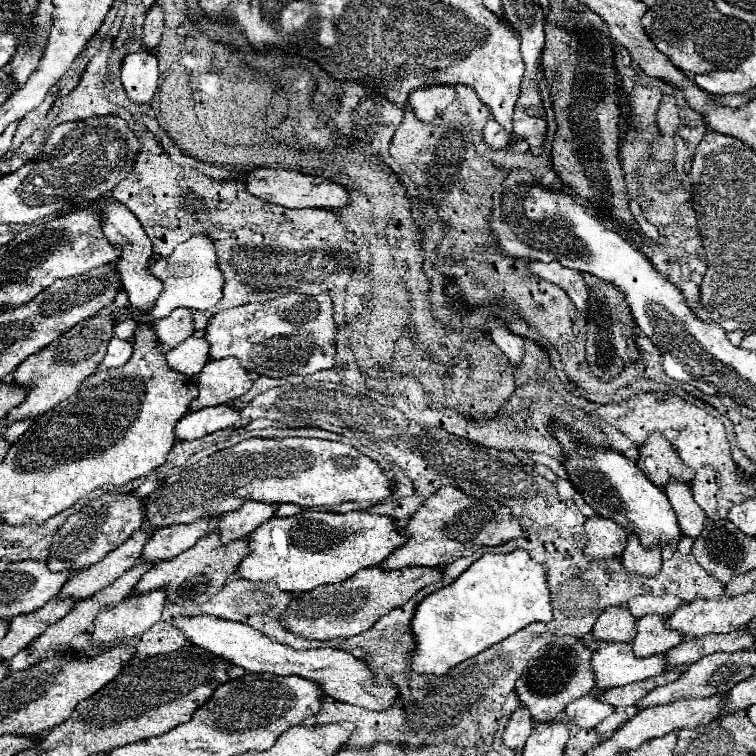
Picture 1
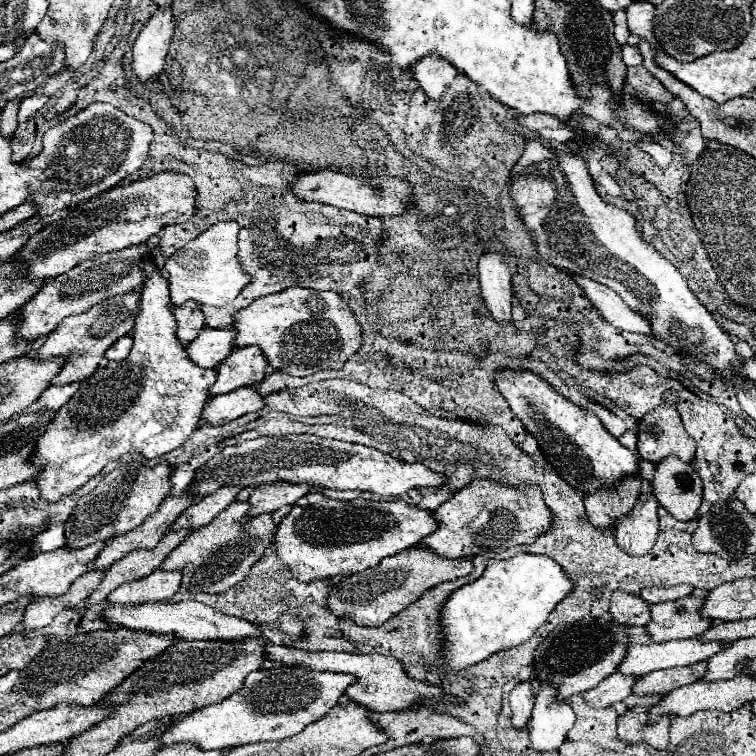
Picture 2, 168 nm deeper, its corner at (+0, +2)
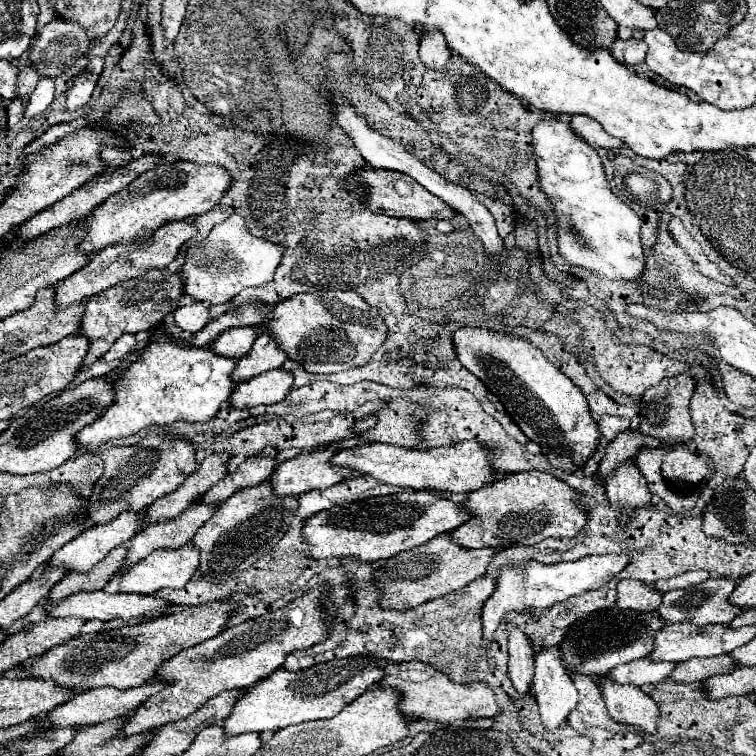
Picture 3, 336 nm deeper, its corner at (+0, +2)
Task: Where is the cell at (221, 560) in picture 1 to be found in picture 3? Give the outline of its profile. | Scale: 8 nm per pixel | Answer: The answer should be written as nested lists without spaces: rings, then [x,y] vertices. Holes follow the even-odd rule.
[[[268,483],[246,487],[228,501],[224,501],[216,513],[204,523],[190,541],[200,551],[198,573],[212,583],[222,583],[238,577],[242,571],[250,569],[254,561],[264,557],[284,537],[288,527],[292,525],[298,511],[298,497],[276,497],[270,491]]]

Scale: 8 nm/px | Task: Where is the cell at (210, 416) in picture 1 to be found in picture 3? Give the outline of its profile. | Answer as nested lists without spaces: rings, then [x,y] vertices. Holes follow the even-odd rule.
[[[272,369],[264,375],[256,375],[246,383],[238,383],[230,395],[232,409],[248,409],[254,405],[278,403],[292,387],[292,375],[284,369]]]

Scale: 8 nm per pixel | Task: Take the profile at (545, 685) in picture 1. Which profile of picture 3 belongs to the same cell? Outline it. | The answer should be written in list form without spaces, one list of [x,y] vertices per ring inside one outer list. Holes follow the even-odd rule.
[[[618,607],[590,613],[572,623],[564,635],[564,641],[558,645],[564,669],[568,669],[568,675],[580,671],[588,677],[604,677],[616,665],[646,657],[652,651],[654,633],[660,627],[664,627],[664,621],[658,617],[658,613],[622,611]]]

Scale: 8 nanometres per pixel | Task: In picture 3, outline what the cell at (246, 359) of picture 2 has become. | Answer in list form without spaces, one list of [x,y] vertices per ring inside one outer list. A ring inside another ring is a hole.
[[[260,333],[252,349],[244,357],[240,357],[240,361],[236,363],[236,369],[232,371],[232,381],[234,383],[248,381],[260,373],[282,367],[284,361],[286,361],[286,355],[276,347],[272,337],[266,333]]]

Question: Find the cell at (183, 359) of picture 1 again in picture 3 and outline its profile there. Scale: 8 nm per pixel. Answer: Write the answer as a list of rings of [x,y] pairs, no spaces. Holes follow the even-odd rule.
[[[232,327],[232,329],[220,333],[220,337],[216,337],[216,341],[212,341],[210,351],[220,357],[240,359],[242,355],[246,355],[250,351],[256,335],[258,335],[256,327]]]

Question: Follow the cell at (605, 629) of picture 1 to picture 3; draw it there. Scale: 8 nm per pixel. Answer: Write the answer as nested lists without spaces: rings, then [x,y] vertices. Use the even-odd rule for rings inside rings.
[[[622,579],[622,581],[618,581],[616,589],[618,589],[616,605],[626,611],[652,613],[662,603],[662,595],[656,589],[652,589],[652,585],[646,585],[642,581]]]

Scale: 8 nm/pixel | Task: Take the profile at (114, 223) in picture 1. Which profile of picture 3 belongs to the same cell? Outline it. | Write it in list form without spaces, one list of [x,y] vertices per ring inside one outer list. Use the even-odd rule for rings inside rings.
[[[164,323],[150,331],[146,347],[142,347],[138,357],[126,361],[126,369],[118,371],[114,381],[114,401],[106,407],[100,417],[82,427],[74,441],[82,453],[96,453],[100,447],[112,439],[124,439],[136,435],[138,431],[148,431],[158,425],[172,425],[174,421],[184,423],[206,423],[220,407],[228,401],[236,383],[232,383],[230,373],[236,367],[234,359],[218,357],[210,349],[186,345],[168,333]]]

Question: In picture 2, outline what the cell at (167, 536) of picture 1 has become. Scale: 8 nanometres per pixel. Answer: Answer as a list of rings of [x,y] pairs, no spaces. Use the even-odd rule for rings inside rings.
[[[228,485],[228,487],[222,487],[214,493],[210,493],[208,497],[202,497],[200,501],[192,503],[178,519],[176,523],[170,527],[172,531],[178,531],[178,529],[200,529],[202,525],[210,523],[220,511],[224,511],[234,499],[236,495],[242,491],[240,485]]]

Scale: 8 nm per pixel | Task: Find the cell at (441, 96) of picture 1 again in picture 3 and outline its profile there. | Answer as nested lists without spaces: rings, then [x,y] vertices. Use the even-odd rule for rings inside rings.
[[[426,33],[420,39],[420,61],[426,69],[440,71],[444,69],[444,61],[450,61],[450,49],[442,37],[442,33]]]

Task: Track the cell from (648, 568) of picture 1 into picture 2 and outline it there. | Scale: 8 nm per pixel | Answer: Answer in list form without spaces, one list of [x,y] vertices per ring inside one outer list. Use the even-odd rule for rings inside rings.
[[[640,493],[634,509],[614,523],[616,541],[626,553],[644,555],[648,553],[648,549],[652,549],[660,531],[656,509],[656,497],[652,493]]]

